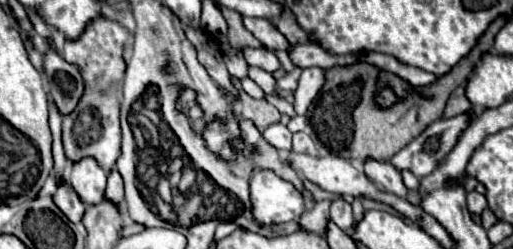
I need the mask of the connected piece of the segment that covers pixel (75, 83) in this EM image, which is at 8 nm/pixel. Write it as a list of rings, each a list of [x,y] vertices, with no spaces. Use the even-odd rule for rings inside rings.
[[[54,46],[44,52],[44,80],[60,114],[72,114],[84,94],[84,78],[76,64],[68,64]]]

